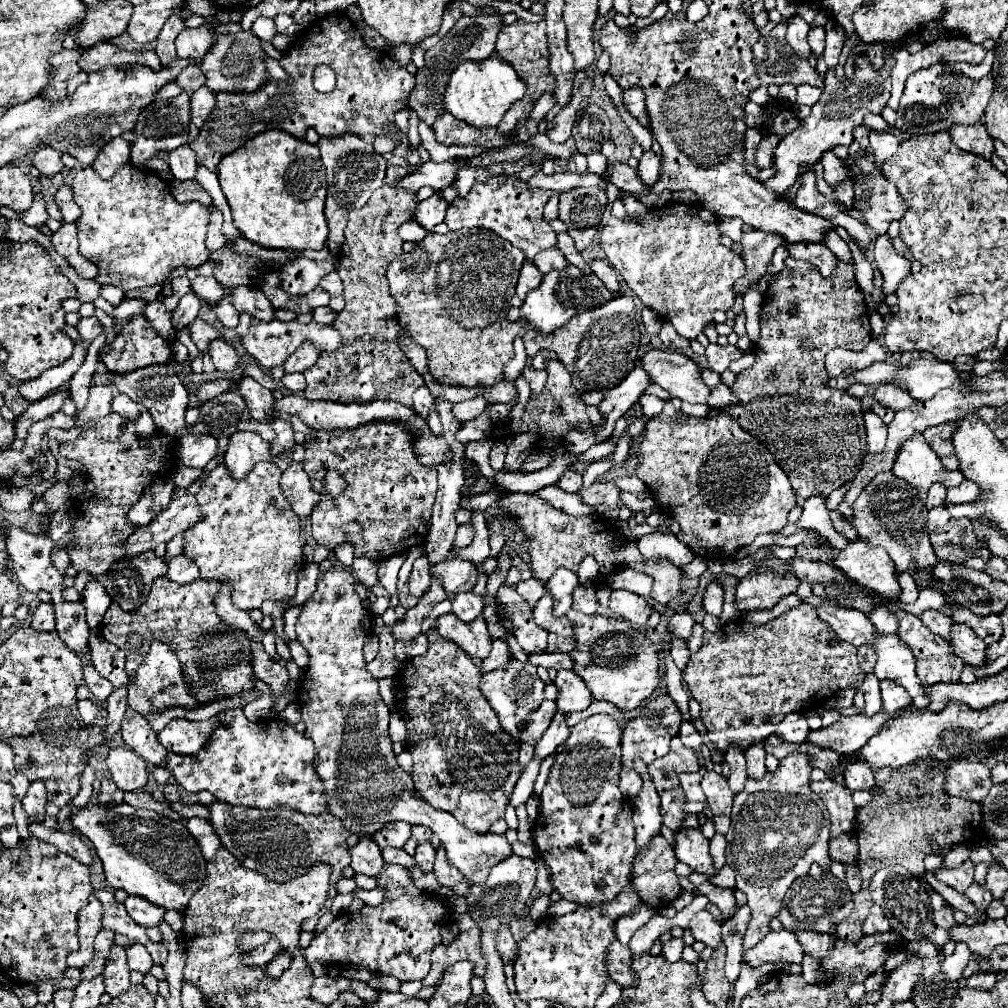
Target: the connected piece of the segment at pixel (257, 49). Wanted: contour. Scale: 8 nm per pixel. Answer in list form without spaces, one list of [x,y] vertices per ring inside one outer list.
[[[251,32],[251,58],[239,56],[247,50],[235,50],[229,48],[213,48],[205,54],[201,60],[201,70],[207,78],[207,88],[217,92],[255,92],[267,82],[267,54],[261,48],[261,40],[257,40],[257,34]]]

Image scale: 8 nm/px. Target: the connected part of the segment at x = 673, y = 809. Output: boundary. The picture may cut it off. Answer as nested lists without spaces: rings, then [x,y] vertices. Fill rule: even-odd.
[[[679,736],[671,740],[671,750],[663,758],[657,758],[649,764],[651,782],[661,798],[663,824],[673,832],[681,828],[683,818],[687,816],[683,810],[687,800],[677,778],[681,772],[697,772],[697,770],[699,770],[699,760],[695,752],[685,748]]]

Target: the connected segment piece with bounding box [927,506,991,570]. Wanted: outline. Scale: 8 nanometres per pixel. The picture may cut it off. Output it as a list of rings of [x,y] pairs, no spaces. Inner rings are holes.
[[[935,506],[929,510],[927,530],[939,560],[985,570],[985,560],[989,560],[991,552],[981,540],[977,542],[969,518],[951,518],[945,506]]]

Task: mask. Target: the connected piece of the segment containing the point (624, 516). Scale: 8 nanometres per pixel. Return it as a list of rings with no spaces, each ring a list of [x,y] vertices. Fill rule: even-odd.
[[[595,480],[585,492],[581,492],[581,496],[587,504],[593,504],[593,506],[607,504],[609,508],[619,508],[621,520],[629,520],[631,516],[631,510],[621,504],[621,490],[615,484],[615,480]]]

